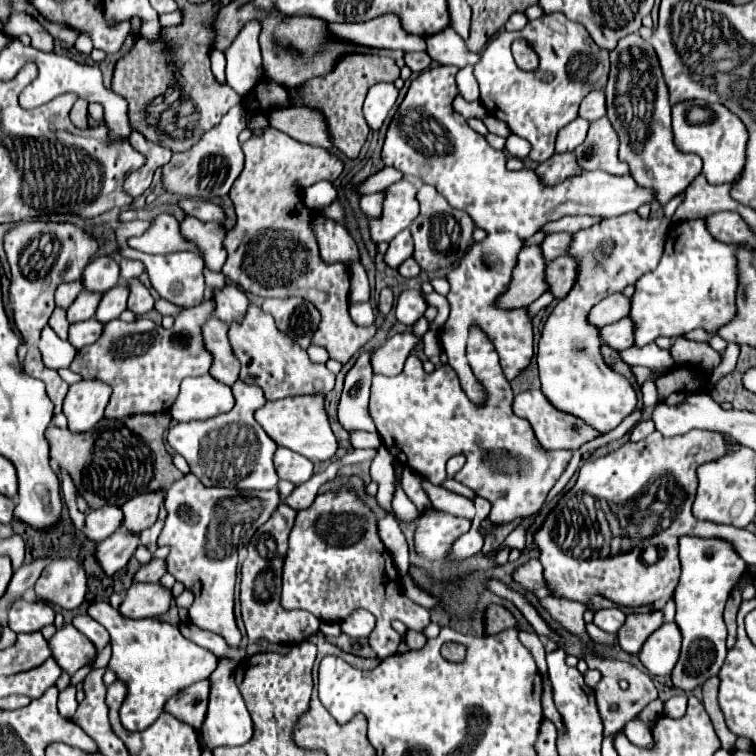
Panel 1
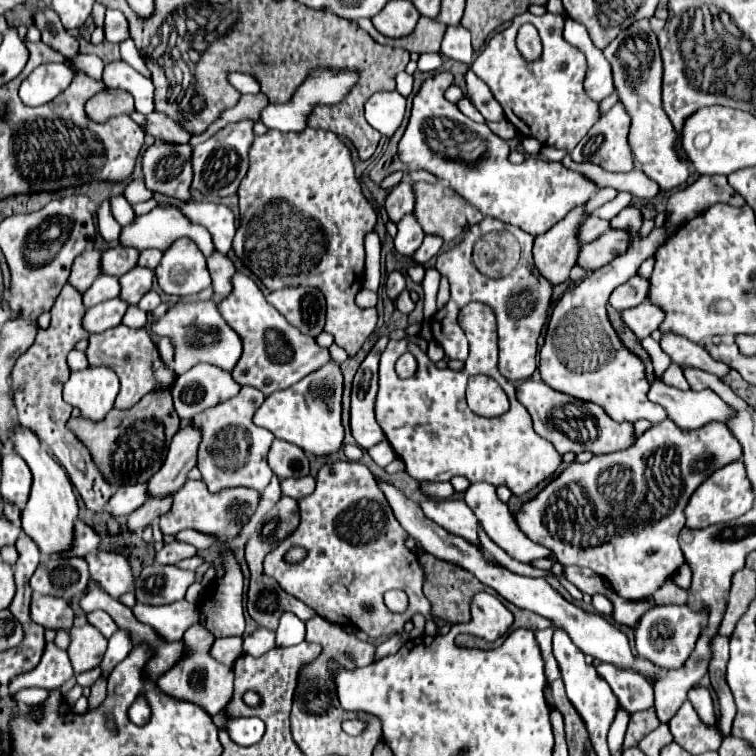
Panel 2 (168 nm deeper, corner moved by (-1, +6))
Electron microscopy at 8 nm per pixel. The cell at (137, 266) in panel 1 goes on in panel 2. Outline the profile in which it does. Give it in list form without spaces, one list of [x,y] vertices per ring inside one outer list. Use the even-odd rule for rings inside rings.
[[[141,250],[139,252],[139,260],[137,260],[137,266],[149,266],[151,270],[159,264],[161,260],[161,250]]]

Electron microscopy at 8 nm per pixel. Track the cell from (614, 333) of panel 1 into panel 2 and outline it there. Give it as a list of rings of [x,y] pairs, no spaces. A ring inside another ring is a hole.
[[[641,302],[637,308],[629,308],[621,312],[621,320],[627,324],[627,328],[631,328],[631,332],[639,340],[647,338],[653,330],[657,330],[663,318],[665,318],[663,310],[659,310],[651,302]]]

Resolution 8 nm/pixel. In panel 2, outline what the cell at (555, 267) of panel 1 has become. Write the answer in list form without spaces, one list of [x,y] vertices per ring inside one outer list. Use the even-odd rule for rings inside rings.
[[[607,230],[605,234],[601,234],[601,238],[595,238],[589,244],[581,244],[577,266],[581,266],[587,272],[593,272],[611,262],[615,256],[623,254],[625,248],[627,248],[627,232]]]

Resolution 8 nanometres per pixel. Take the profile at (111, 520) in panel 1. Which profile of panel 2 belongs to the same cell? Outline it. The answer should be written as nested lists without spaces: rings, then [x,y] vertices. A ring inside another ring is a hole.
[[[135,484],[135,486],[121,486],[113,498],[107,502],[107,510],[113,518],[129,516],[133,510],[137,510],[147,500],[147,486]]]

